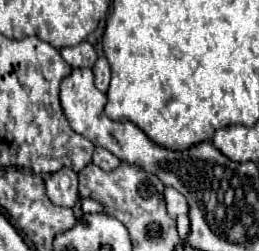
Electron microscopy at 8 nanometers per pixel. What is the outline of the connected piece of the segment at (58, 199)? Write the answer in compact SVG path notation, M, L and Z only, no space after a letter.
M60 169L46 179L46 195L54 205L74 207L78 201L78 179L72 169Z

